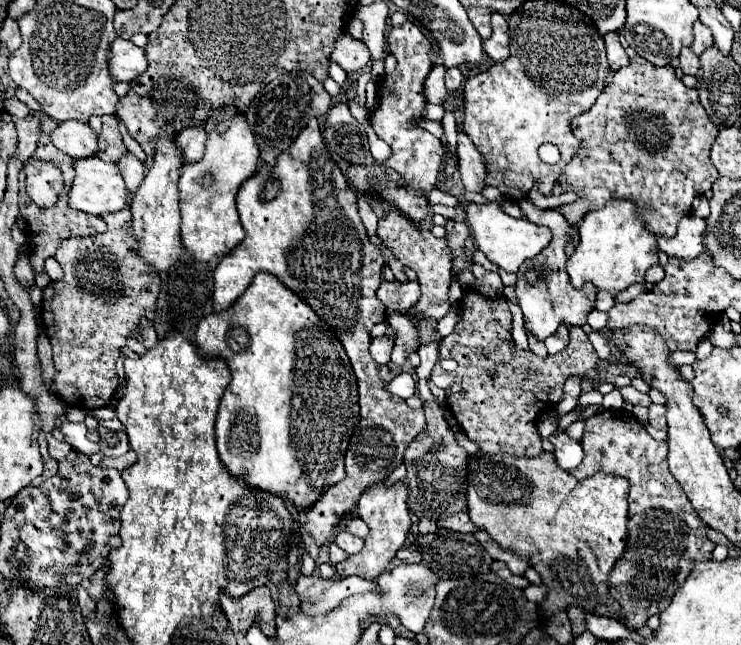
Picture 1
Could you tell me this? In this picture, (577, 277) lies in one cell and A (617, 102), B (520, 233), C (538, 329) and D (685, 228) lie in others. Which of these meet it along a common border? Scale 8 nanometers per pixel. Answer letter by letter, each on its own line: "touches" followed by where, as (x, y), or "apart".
A: touches (637, 204)
B: apart
C: touches (575, 285)
D: touches (657, 243)

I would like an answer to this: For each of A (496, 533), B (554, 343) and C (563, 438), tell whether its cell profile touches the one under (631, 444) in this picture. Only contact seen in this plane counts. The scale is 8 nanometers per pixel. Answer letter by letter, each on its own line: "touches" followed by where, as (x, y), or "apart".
A: touches (626, 528)
B: apart
C: touches (582, 456)

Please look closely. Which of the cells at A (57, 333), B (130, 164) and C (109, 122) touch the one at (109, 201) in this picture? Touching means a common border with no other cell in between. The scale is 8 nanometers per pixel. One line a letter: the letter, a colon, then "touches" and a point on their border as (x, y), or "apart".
A: touches (115, 211)
B: touches (124, 182)
C: touches (104, 160)

